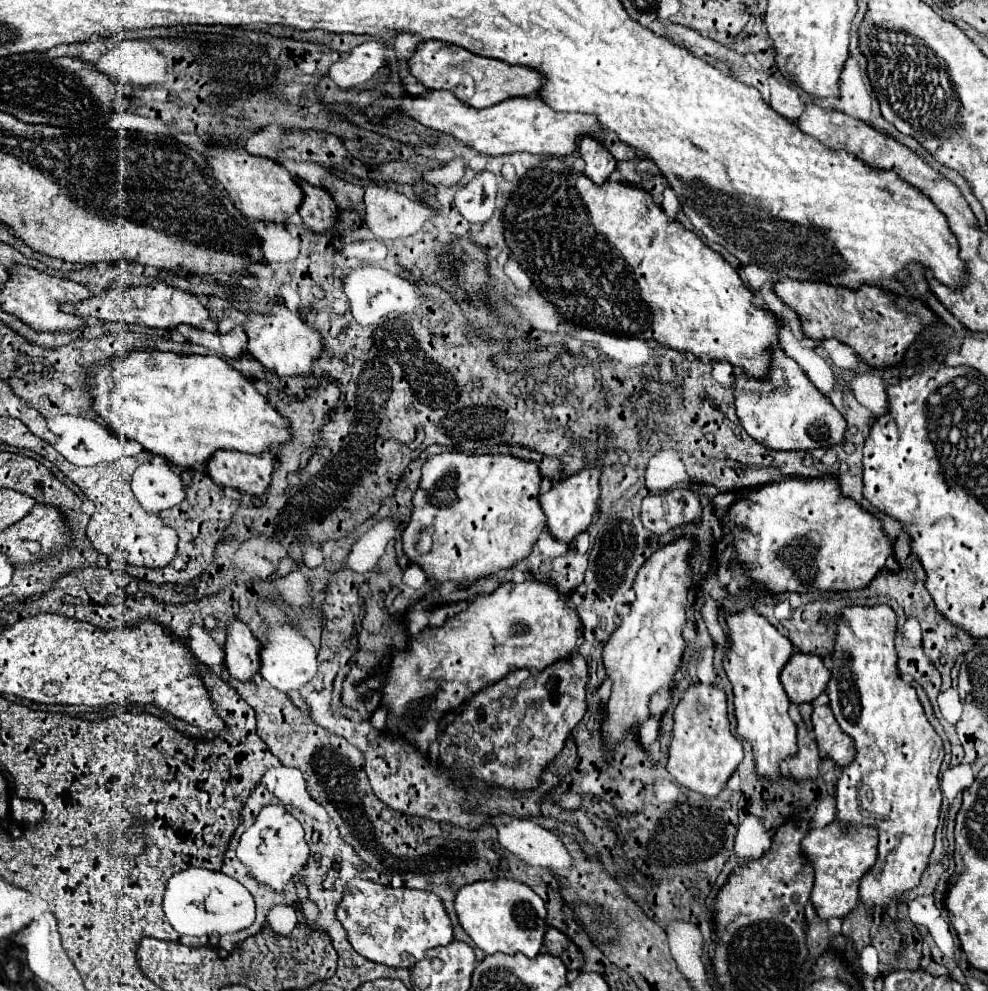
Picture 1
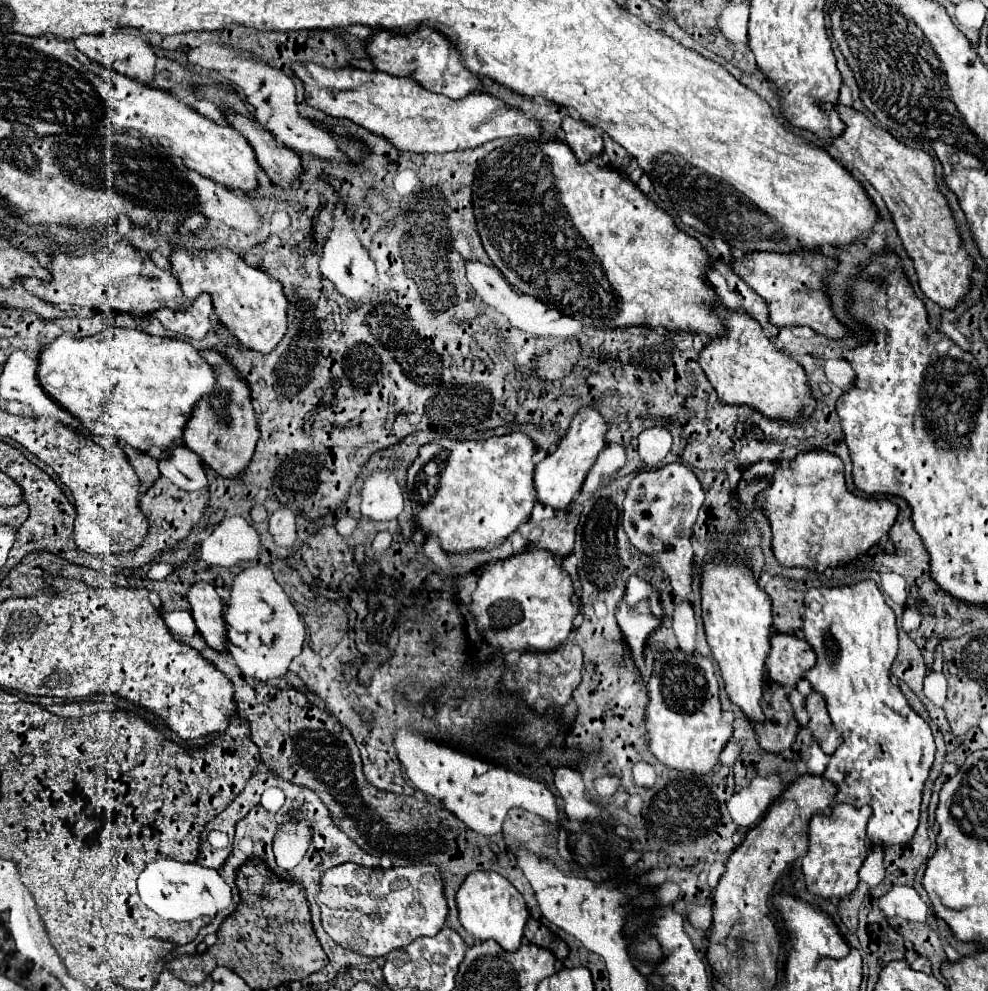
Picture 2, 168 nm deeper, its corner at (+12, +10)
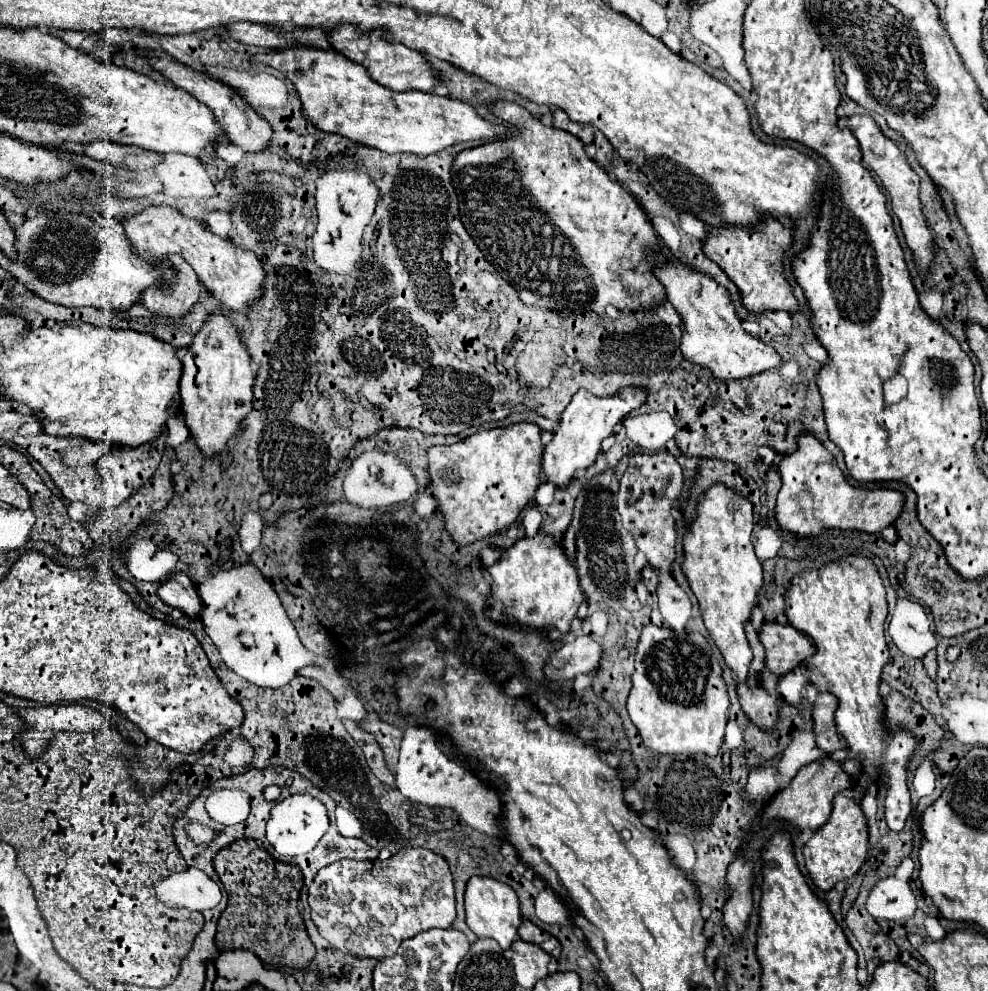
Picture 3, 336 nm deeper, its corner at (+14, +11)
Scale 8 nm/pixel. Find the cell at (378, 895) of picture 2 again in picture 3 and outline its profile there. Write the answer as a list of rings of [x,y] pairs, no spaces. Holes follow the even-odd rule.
[[[406,848],[386,862],[380,860],[338,860],[318,870],[308,890],[308,904],[312,908],[312,920],[318,932],[340,952],[366,958],[394,956],[398,946],[422,932],[432,928],[450,928],[456,918],[454,908],[454,886],[452,874],[446,860],[426,848]]]

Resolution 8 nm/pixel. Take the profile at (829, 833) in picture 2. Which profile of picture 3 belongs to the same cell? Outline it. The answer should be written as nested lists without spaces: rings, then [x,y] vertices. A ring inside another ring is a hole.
[[[838,794],[834,798],[834,810],[830,820],[814,832],[814,836],[802,848],[802,854],[808,874],[820,890],[832,890],[838,882],[852,878],[860,870],[868,854],[868,826],[860,804],[856,804],[856,800],[846,794]]]

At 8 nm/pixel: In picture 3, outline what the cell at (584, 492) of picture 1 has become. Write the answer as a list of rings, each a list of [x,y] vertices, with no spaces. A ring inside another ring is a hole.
[[[626,388],[618,392],[612,398],[600,398],[590,394],[588,390],[578,390],[566,410],[562,412],[562,420],[558,430],[554,432],[554,438],[550,444],[544,446],[544,456],[542,456],[542,474],[546,482],[558,484],[558,488],[568,486],[572,476],[580,468],[588,468],[594,464],[596,456],[600,454],[600,442],[608,438],[614,430],[614,426],[632,410],[636,410],[644,402],[644,392],[636,388]]]

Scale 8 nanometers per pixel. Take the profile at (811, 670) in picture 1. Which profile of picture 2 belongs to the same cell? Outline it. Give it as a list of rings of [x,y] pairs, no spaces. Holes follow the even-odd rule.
[[[774,633],[770,637],[770,653],[766,657],[766,669],[772,681],[794,687],[808,669],[816,665],[814,649],[800,637],[788,633]]]

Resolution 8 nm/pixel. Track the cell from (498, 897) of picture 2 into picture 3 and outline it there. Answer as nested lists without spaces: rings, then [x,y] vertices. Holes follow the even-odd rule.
[[[472,876],[466,884],[464,906],[466,906],[466,924],[478,938],[492,938],[502,948],[510,948],[512,942],[518,938],[518,926],[522,924],[522,914],[518,906],[518,896],[508,884],[492,878]]]

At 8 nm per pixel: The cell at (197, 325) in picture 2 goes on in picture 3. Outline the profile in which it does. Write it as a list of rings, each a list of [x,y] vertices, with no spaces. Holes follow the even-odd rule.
[[[170,256],[176,266],[178,280],[170,286],[148,288],[142,296],[144,306],[156,314],[166,318],[168,322],[180,322],[188,312],[192,312],[194,304],[200,300],[204,286],[196,276],[194,268],[180,256]]]

